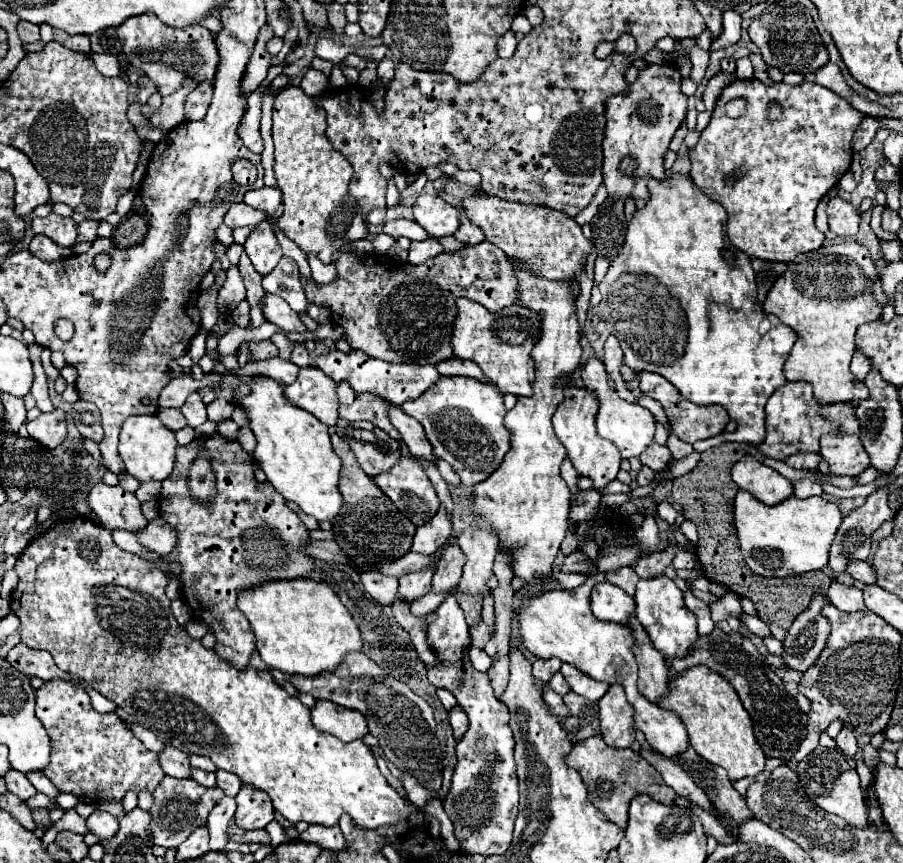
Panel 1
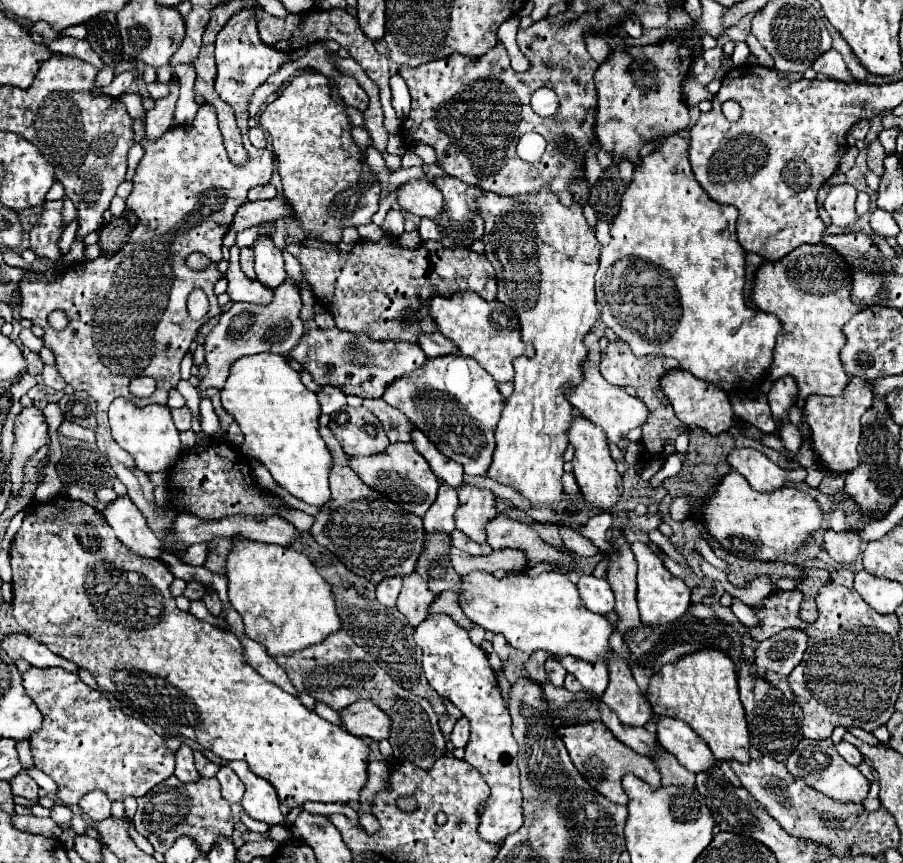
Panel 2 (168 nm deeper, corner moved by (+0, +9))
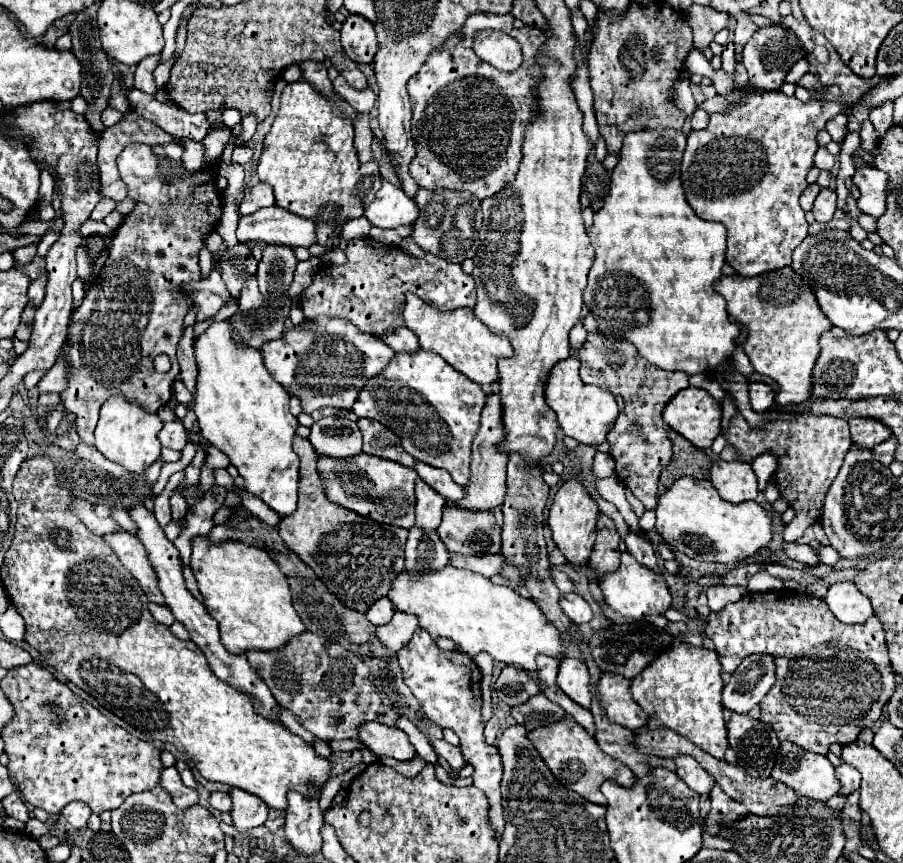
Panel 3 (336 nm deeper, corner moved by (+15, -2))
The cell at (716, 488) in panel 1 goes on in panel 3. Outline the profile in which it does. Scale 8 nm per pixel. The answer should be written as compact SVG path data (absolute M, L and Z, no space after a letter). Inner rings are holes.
M668 431L668 439L674 445L674 457L668 463L668 467L662 471L662 483L666 487L670 487L676 479L690 475L696 479L708 479L708 471L710 471L710 457L706 455L706 451L694 447L688 439L684 439L682 435L678 435L676 431Z

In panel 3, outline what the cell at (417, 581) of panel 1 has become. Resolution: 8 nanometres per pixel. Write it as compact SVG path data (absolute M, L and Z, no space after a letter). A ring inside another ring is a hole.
M394 613L392 621L384 627L376 629L376 637L392 651L398 653L412 637L412 633L418 629L418 619L408 613Z

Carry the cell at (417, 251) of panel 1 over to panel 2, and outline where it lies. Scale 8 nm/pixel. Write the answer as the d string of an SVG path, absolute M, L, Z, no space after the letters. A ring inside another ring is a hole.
M443 176L443 178L435 178L433 180L437 184L437 188L445 194L445 206L443 206L443 216L439 216L437 220L421 220L417 232L419 238L423 242L427 240L437 240L445 246L471 246L473 240L483 236L483 220L479 216L479 212L475 210L475 198L481 194L481 188L475 186L467 186L463 184L459 178L451 178L451 176Z

